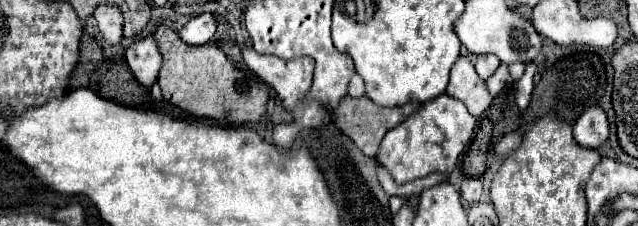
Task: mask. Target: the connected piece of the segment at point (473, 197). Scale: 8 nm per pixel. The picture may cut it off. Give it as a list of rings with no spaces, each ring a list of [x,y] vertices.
[[[466,177],[466,179],[462,181],[460,193],[462,193],[462,199],[464,199],[466,203],[478,203],[480,197],[482,197],[482,183],[480,183],[479,179]]]

